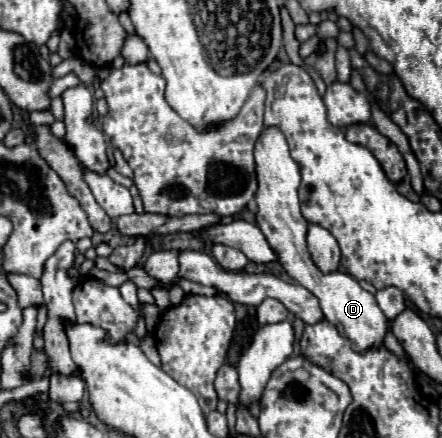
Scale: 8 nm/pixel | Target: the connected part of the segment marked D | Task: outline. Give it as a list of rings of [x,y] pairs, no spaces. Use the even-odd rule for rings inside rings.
[[[266,128],[256,142],[254,148],[256,158],[256,174],[258,174],[258,192],[256,192],[256,222],[268,240],[270,248],[276,252],[282,268],[288,272],[292,280],[310,290],[318,300],[324,312],[324,318],[340,328],[340,334],[350,340],[356,352],[364,352],[364,348],[372,348],[372,344],[384,344],[384,334],[388,330],[388,318],[376,304],[376,298],[360,288],[360,284],[346,272],[328,272],[324,274],[312,260],[306,244],[308,220],[300,212],[298,186],[302,178],[302,168],[296,160],[292,160],[284,134],[278,128]]]

